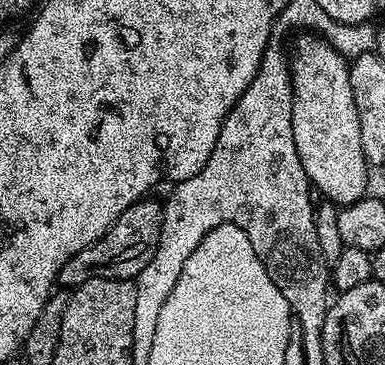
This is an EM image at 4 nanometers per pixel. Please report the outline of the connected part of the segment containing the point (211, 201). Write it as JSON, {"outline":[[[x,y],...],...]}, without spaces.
{"outline":[[[270,37],[269,46],[263,51],[263,59],[259,63],[259,71],[255,79],[251,79],[247,91],[239,95],[235,107],[227,115],[219,131],[215,151],[207,159],[207,163],[195,175],[191,175],[191,179],[176,182],[172,186],[173,194],[170,195],[169,202],[166,200],[163,205],[165,214],[161,233],[193,237],[193,233],[205,234],[205,230],[209,230],[210,226],[224,221],[238,225],[247,233],[251,243],[257,246],[257,252],[268,266],[268,274],[273,274],[276,278],[279,289],[284,290],[292,305],[297,305],[299,313],[309,313],[309,317],[301,317],[301,326],[304,327],[309,325],[309,321],[323,323],[325,310],[331,301],[331,269],[319,247],[313,217],[315,201],[309,198],[309,178],[303,171],[303,163],[299,163],[299,155],[295,151],[291,127],[293,74],[289,72],[287,45],[284,45],[279,37]]]}

